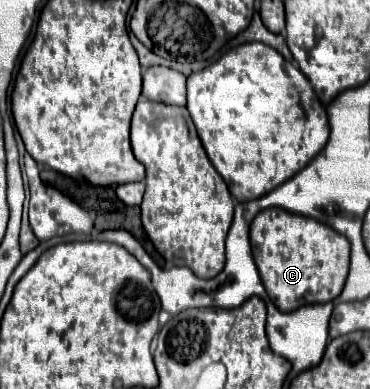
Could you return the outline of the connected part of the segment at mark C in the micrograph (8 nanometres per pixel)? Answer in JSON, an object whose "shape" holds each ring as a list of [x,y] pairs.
{"shape":[[[282,208],[262,210],[252,220],[250,244],[262,284],[274,306],[282,312],[300,308],[304,298],[306,304],[332,302],[344,288],[350,264],[350,242],[318,220],[290,214]]]}

